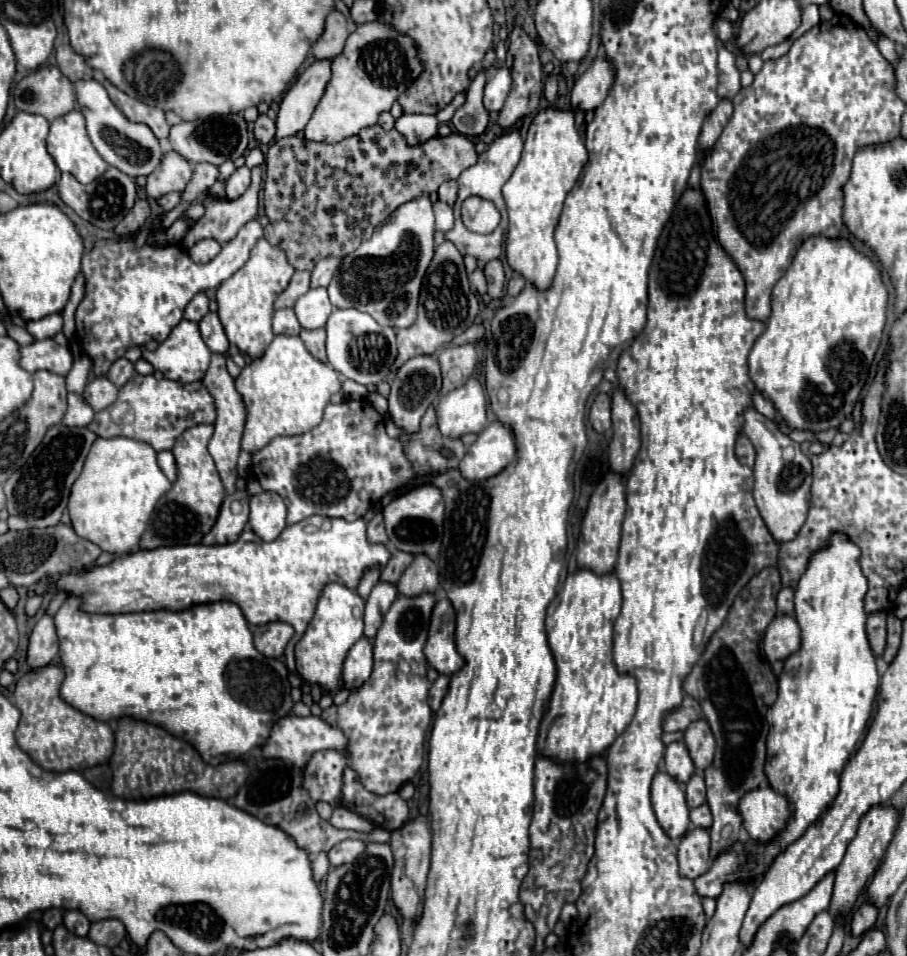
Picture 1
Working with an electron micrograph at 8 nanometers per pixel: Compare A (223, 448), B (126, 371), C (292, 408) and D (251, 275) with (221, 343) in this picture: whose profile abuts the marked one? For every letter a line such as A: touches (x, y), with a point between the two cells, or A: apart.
A: touches (219, 353)
B: apart
C: apart
D: touches (223, 329)

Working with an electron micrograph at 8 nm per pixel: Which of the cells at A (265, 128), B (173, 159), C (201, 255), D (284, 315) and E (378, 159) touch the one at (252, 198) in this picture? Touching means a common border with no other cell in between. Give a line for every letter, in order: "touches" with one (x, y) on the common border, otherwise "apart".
A: apart
B: apart
C: touches (205, 238)
D: apart
E: touches (261, 188)

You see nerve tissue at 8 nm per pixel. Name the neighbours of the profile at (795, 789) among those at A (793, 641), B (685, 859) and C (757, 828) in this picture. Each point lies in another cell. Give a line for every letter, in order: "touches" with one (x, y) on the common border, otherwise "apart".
A: touches (799, 636)
B: touches (704, 872)
C: touches (787, 819)

